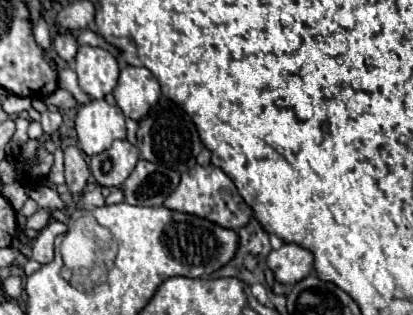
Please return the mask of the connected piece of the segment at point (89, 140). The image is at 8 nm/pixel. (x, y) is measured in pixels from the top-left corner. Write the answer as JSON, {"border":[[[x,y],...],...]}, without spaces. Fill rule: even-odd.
{"border":[[[92,100],[78,108],[76,134],[84,154],[100,154],[110,148],[114,140],[126,138],[124,114],[118,106],[108,104],[106,100]]]}

